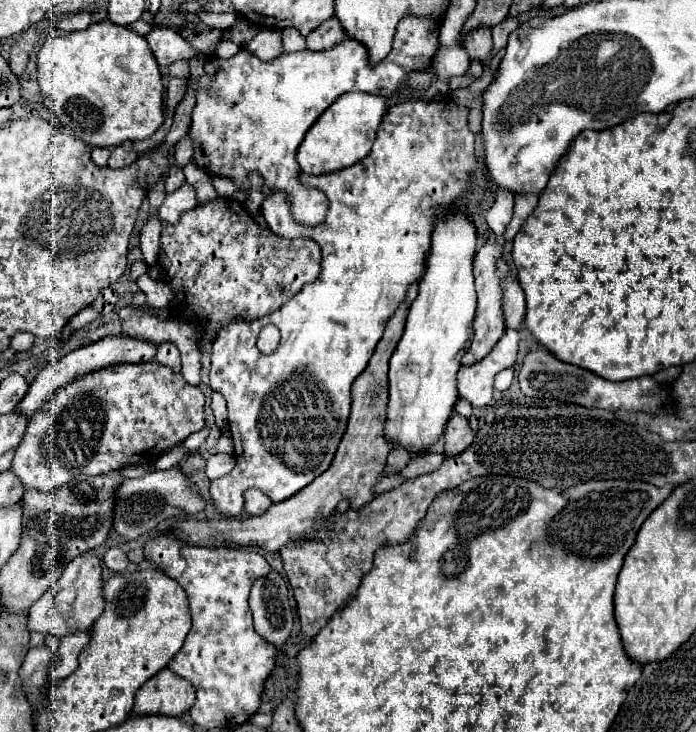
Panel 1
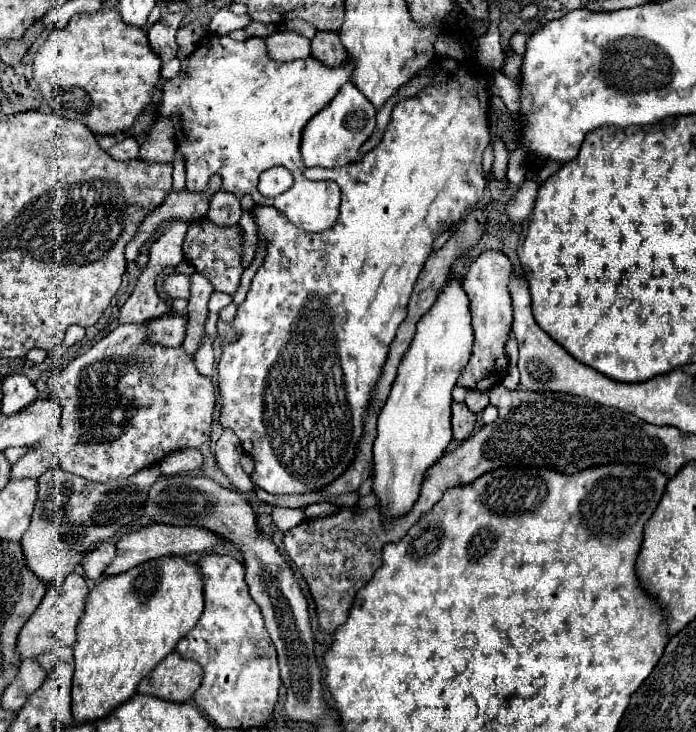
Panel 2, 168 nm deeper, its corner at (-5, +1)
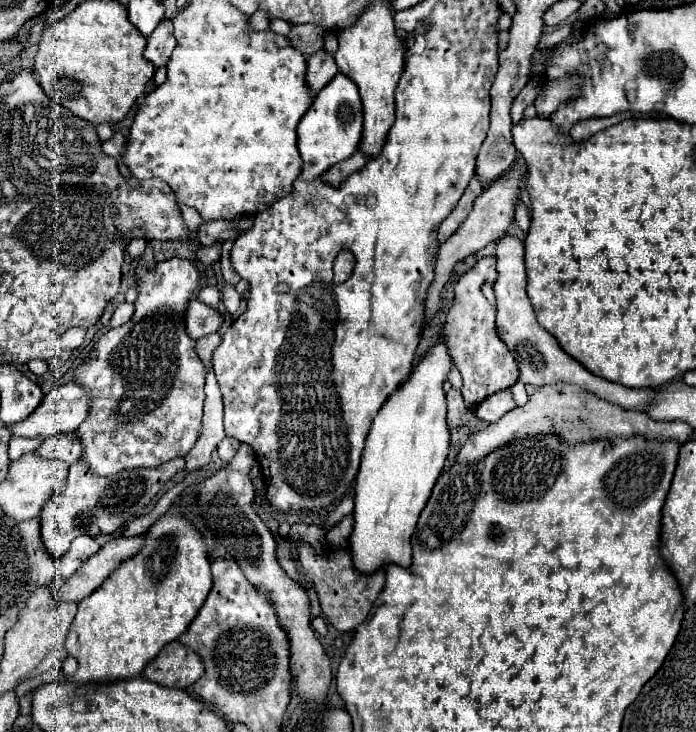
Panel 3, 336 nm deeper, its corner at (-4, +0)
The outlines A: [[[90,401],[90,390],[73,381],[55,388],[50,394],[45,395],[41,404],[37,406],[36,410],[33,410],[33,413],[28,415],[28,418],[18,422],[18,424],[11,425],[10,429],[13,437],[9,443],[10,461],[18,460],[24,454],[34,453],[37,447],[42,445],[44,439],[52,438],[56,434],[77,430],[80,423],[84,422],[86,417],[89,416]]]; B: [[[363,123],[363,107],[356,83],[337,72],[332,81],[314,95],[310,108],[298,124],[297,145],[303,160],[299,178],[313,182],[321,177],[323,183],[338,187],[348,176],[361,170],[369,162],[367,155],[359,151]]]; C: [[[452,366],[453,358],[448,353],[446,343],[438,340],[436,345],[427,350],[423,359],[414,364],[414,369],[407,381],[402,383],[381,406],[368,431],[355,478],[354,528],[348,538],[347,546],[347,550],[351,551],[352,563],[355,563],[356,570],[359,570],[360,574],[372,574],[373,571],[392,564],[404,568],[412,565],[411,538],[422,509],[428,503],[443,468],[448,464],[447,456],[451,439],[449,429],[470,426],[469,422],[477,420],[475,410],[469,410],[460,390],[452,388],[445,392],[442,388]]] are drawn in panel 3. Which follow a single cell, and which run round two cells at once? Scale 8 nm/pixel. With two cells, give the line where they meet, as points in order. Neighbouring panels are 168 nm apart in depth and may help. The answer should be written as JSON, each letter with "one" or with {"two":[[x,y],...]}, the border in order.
{"A":{"two":[[13,437],[42,436],[44,438]]},"B":{"two":[[358,151],[331,165],[321,176]]},"C":{"two":[[445,392],[445,418],[449,428]]}}

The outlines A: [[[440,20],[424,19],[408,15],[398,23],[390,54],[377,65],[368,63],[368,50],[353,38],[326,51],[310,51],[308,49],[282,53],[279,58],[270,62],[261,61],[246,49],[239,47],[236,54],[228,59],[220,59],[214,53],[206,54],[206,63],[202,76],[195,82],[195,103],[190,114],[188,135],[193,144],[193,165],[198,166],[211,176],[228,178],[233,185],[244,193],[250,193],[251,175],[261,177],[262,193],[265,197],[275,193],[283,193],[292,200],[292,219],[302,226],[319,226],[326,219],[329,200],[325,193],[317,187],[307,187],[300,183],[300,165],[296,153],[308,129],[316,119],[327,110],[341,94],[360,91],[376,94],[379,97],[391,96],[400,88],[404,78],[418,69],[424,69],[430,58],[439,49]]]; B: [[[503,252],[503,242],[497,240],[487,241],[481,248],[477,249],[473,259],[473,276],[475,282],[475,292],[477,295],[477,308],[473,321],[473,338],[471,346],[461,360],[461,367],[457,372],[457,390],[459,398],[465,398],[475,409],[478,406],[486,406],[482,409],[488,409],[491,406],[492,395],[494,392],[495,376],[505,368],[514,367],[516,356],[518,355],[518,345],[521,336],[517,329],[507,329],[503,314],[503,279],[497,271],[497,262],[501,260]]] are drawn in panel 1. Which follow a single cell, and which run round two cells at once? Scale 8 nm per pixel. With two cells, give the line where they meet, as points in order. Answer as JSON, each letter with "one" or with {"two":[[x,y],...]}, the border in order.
{"A":"one","B":{"two":[[506,328],[484,357],[472,365],[461,366]]}}

